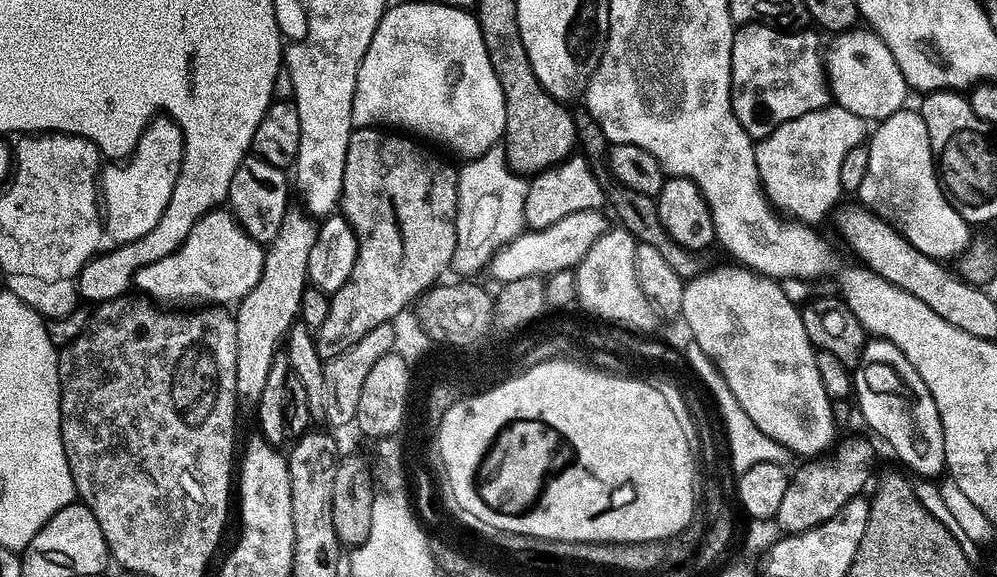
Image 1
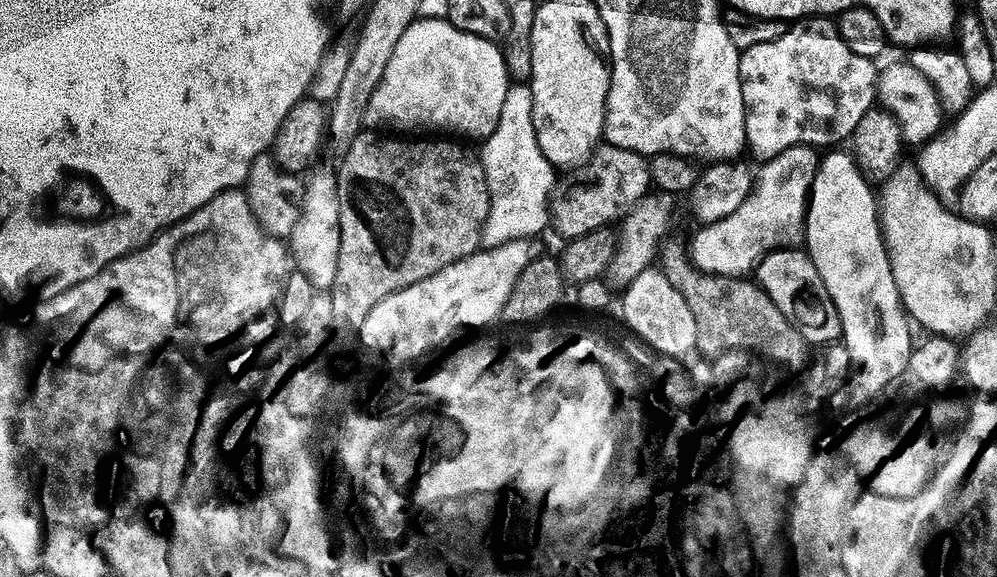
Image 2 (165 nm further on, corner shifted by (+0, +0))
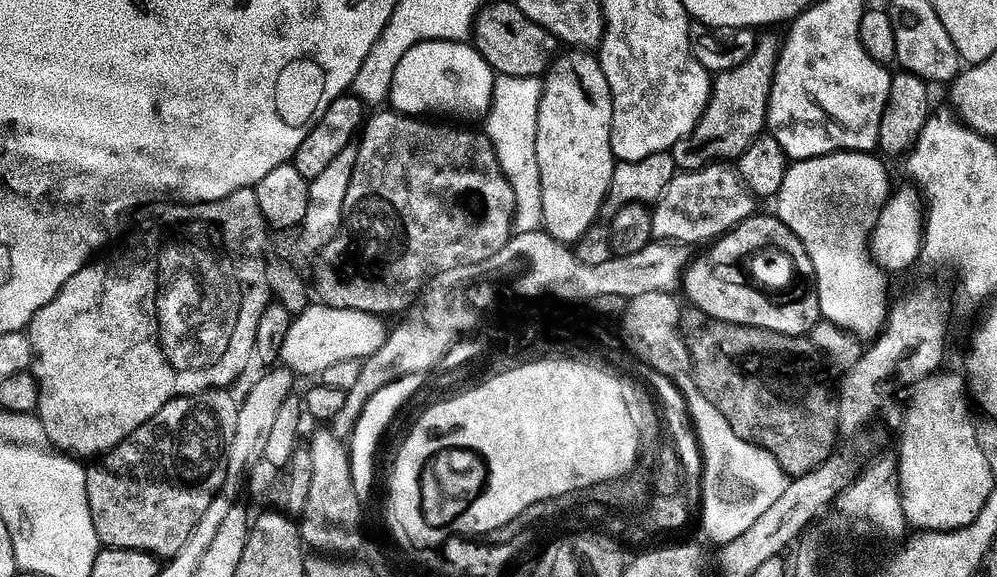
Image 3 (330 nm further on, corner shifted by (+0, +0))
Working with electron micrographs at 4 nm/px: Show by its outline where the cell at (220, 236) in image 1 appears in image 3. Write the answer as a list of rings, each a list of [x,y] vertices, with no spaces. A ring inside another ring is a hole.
[[[243,188],[230,194],[230,198],[222,198],[218,202],[172,206],[164,211],[169,212],[162,213],[149,228],[140,228],[132,237],[129,235],[123,241],[124,248],[113,247],[99,258],[93,259],[82,270],[78,270],[78,274],[74,274],[74,278],[70,278],[70,282],[62,286],[62,290],[50,303],[42,306],[38,314],[34,314],[32,323],[26,329],[28,341],[32,344],[30,371],[40,388],[40,425],[46,430],[52,444],[73,457],[99,457],[101,454],[112,452],[123,440],[130,438],[134,430],[150,422],[150,418],[154,418],[154,414],[158,414],[162,406],[178,399],[179,396],[231,389],[231,384],[247,370],[248,363],[256,356],[258,322],[262,322],[262,314],[268,309],[269,304],[273,303],[274,276],[271,271],[268,273],[268,255],[272,252],[272,240],[268,237],[270,229],[262,214],[262,206],[258,206],[255,188]]]

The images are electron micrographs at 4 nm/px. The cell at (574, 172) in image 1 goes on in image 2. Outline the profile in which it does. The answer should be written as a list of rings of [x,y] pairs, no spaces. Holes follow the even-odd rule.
[[[602,144],[596,149],[588,164],[587,184],[578,184],[562,198],[556,198],[550,210],[553,229],[556,228],[568,242],[586,237],[623,220],[651,193],[653,187],[649,159],[637,152]]]

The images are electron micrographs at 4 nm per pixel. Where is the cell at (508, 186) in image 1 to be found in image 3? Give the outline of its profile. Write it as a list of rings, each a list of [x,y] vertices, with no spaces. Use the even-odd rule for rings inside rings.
[[[499,77],[494,86],[492,106],[486,113],[486,134],[498,154],[498,162],[514,186],[516,216],[513,229],[528,233],[542,226],[542,190],[538,170],[538,106],[542,102],[544,85],[537,78]]]

